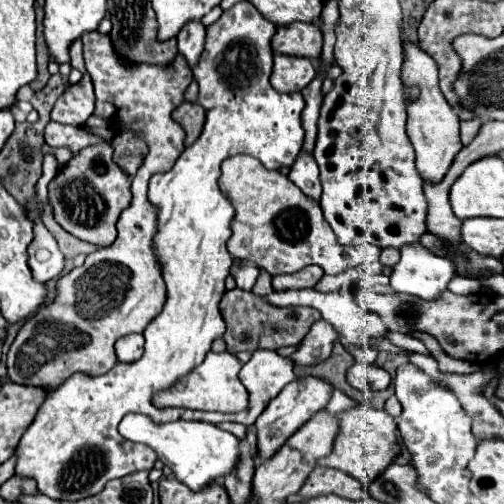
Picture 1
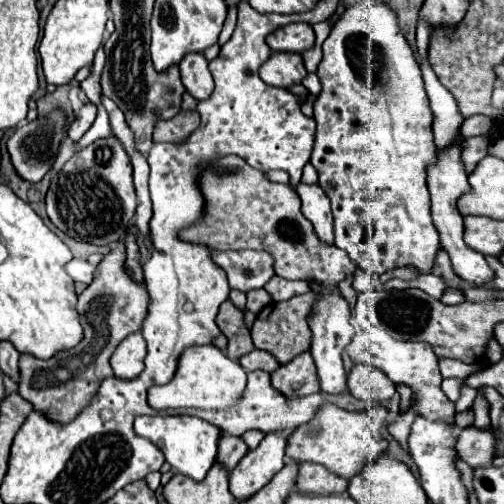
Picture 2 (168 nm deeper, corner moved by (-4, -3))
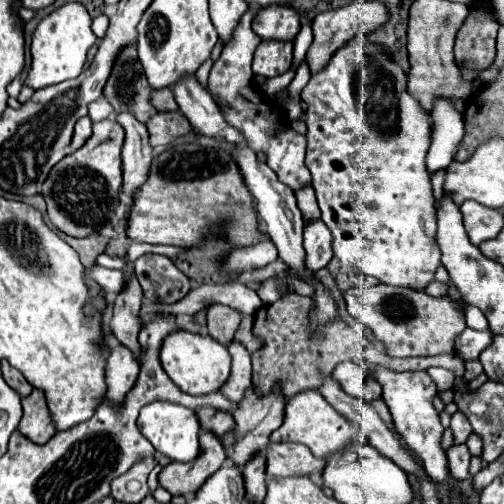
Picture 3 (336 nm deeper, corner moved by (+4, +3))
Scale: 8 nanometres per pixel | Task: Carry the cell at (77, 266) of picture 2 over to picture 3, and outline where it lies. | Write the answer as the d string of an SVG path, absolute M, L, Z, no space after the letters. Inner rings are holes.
M94 266L92 270L86 270L86 278L98 282L108 294L120 294L126 290L126 276L122 270Z

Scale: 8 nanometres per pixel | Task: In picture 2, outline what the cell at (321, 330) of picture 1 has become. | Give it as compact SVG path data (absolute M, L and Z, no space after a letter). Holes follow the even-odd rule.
M306 350L288 364L280 366L272 372L272 384L276 390L284 390L284 394L312 394L320 390L320 380L316 374L316 366L312 360L312 352Z

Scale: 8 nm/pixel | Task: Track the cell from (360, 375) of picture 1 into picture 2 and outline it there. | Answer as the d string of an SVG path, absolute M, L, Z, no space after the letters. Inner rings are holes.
M356 364L350 370L348 390L352 396L366 402L384 402L396 392L390 378L368 364Z

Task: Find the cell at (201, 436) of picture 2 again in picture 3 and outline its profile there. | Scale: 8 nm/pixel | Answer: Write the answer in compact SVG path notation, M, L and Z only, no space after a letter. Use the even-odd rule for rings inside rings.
M152 402L140 410L138 428L152 442L152 446L164 456L168 456L170 460L188 462L188 460L194 460L200 452L200 444L198 444L200 422L196 420L194 410L186 406L172 404L172 402Z

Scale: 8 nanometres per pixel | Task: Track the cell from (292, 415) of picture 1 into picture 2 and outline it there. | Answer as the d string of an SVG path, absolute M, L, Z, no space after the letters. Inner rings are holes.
M270 432L256 450L250 450L240 460L236 470L230 474L230 492L236 496L236 500L250 498L264 484L268 484L278 470L282 470L288 436L290 434Z

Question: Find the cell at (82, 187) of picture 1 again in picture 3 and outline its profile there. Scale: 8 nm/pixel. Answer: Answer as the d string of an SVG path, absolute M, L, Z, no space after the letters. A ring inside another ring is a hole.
M106 118L94 122L92 130L92 138L80 150L60 160L48 174L48 180L42 184L42 196L48 204L50 222L60 232L76 238L86 238L98 232L100 226L116 216L116 210L120 206L120 150L124 142L124 128L114 118Z

